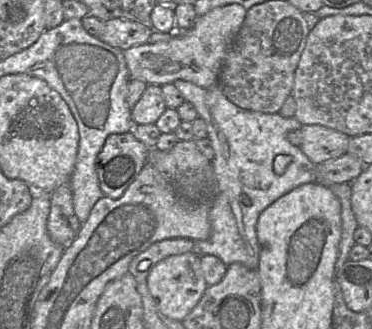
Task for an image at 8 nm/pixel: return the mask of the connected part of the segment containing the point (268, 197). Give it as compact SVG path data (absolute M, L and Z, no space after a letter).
M184 80L173 84L206 122L215 152L211 162L218 193L209 211L211 234L206 240L195 241L196 253L214 255L227 266L238 262L255 270L260 252L256 225L261 212L294 188L316 182L317 165L287 139L287 134L300 130L302 124L295 117L242 109L229 101L219 86L206 89Z

